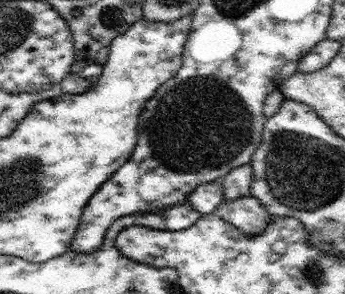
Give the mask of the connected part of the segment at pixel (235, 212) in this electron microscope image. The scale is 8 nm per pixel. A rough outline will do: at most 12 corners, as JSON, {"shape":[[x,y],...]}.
{"shape":[[251,195],[222,201],[215,213],[248,235],[273,218]]}

